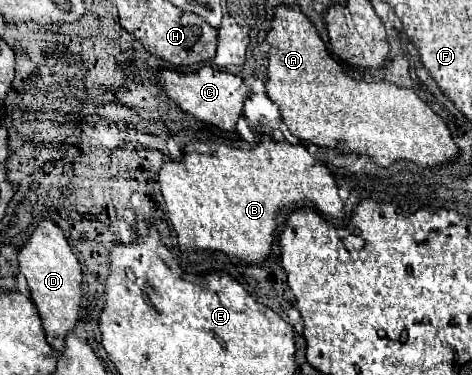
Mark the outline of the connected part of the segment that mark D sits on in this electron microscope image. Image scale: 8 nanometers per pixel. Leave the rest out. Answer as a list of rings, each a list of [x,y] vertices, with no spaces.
[[[53,221],[47,223],[51,225],[35,225],[31,239],[25,241],[25,245],[21,247],[19,269],[25,271],[31,299],[39,311],[49,345],[61,351],[67,331],[71,331],[75,327],[75,321],[79,319],[81,267],[59,225],[55,225]]]

